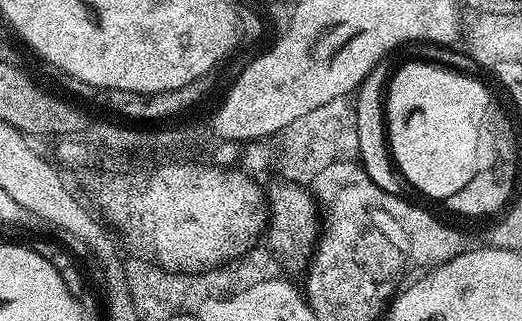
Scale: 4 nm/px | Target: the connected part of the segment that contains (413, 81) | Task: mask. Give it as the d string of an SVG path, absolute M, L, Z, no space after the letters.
M423 61L403 63L403 73L395 77L395 89L391 89L391 134L395 137L395 153L399 153L403 169L407 169L407 177L415 185L423 185L432 199L444 199L464 187L477 172L479 128L486 113L487 89L477 78L439 65L426 65Z

